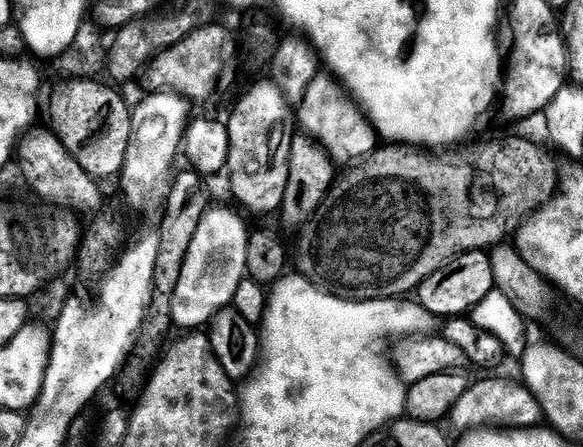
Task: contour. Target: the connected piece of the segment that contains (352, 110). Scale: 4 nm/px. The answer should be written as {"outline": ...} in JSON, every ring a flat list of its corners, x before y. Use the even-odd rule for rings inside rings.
{"outline":[[320,72,311,81,311,87,306,89,304,121,298,126,303,133,312,135,328,149,328,154,336,164,356,162,364,157,367,159,378,150,378,135,372,127,371,120,364,113,360,103,348,93,340,79,328,72]]}

